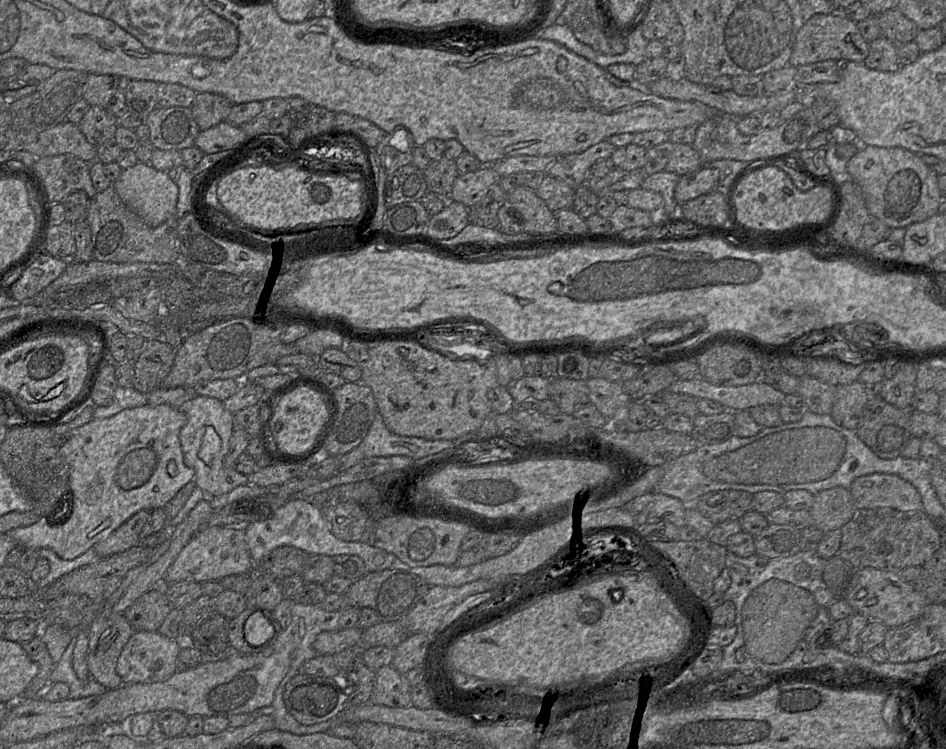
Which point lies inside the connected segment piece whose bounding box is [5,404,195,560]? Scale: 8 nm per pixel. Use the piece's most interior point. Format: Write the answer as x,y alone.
132,461

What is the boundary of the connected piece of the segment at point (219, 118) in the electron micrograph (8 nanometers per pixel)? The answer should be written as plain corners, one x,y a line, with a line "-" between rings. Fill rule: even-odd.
203,92
196,93
190,109
199,130
204,131
225,121
231,107
231,102
224,96

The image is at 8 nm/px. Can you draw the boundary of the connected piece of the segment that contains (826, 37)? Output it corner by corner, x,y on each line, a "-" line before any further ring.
842,13
816,14
799,29
789,65
799,67
821,61
864,62
868,53
869,43
862,37
856,22

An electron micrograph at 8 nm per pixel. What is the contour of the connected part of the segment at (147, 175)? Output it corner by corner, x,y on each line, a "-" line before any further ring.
137,162
123,169
112,187
121,201
148,226
157,227
176,215
178,186
166,172
155,169
150,163

